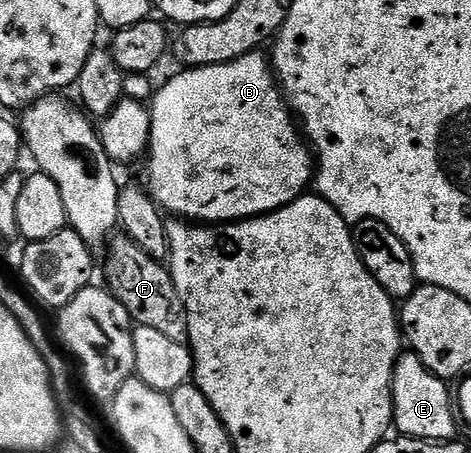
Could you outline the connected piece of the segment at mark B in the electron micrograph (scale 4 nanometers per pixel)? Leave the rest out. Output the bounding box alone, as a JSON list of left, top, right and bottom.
[145,52,316,224]

